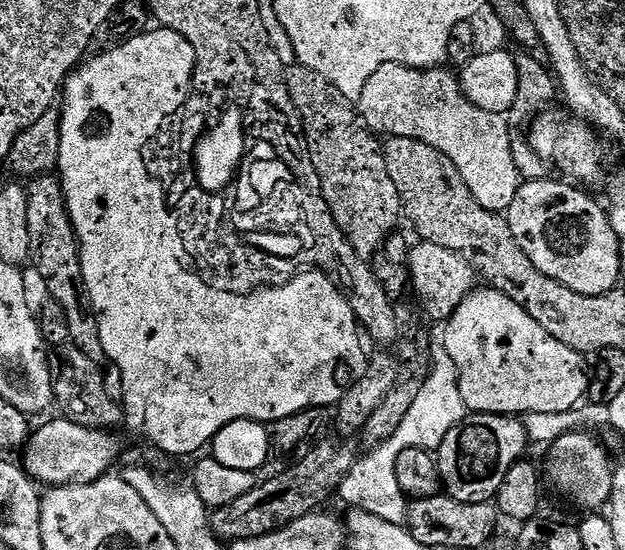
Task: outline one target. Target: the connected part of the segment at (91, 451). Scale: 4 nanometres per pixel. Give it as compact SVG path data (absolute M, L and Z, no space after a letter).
M59 420L50 421L39 429L37 426L31 432L20 458L29 477L34 478L39 486L57 487L83 485L107 476L113 470L110 468L117 463L118 452L122 449L121 443L113 437L115 434L105 429L85 429L78 425L68 427L65 420Z

